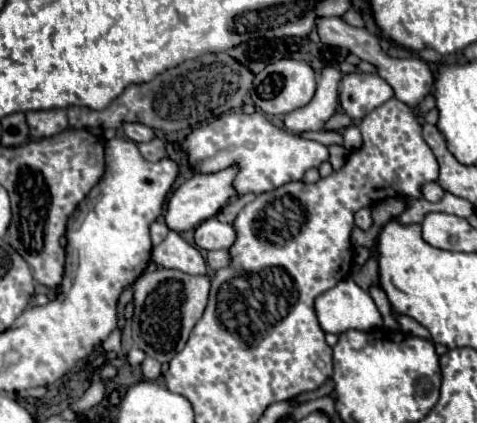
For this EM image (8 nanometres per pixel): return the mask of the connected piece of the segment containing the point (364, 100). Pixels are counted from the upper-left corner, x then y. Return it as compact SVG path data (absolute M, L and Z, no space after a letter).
M353 72L345 74L339 88L341 108L359 122L373 108L381 106L393 96L393 88L379 74Z

